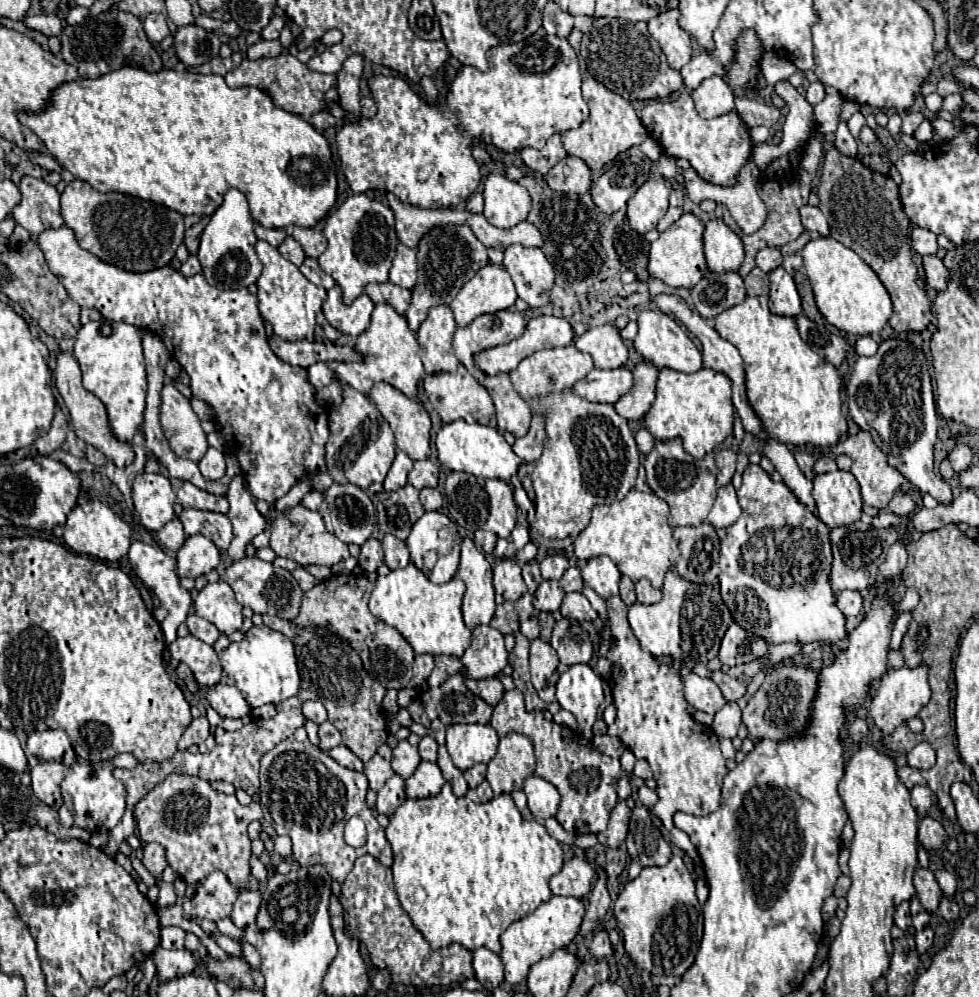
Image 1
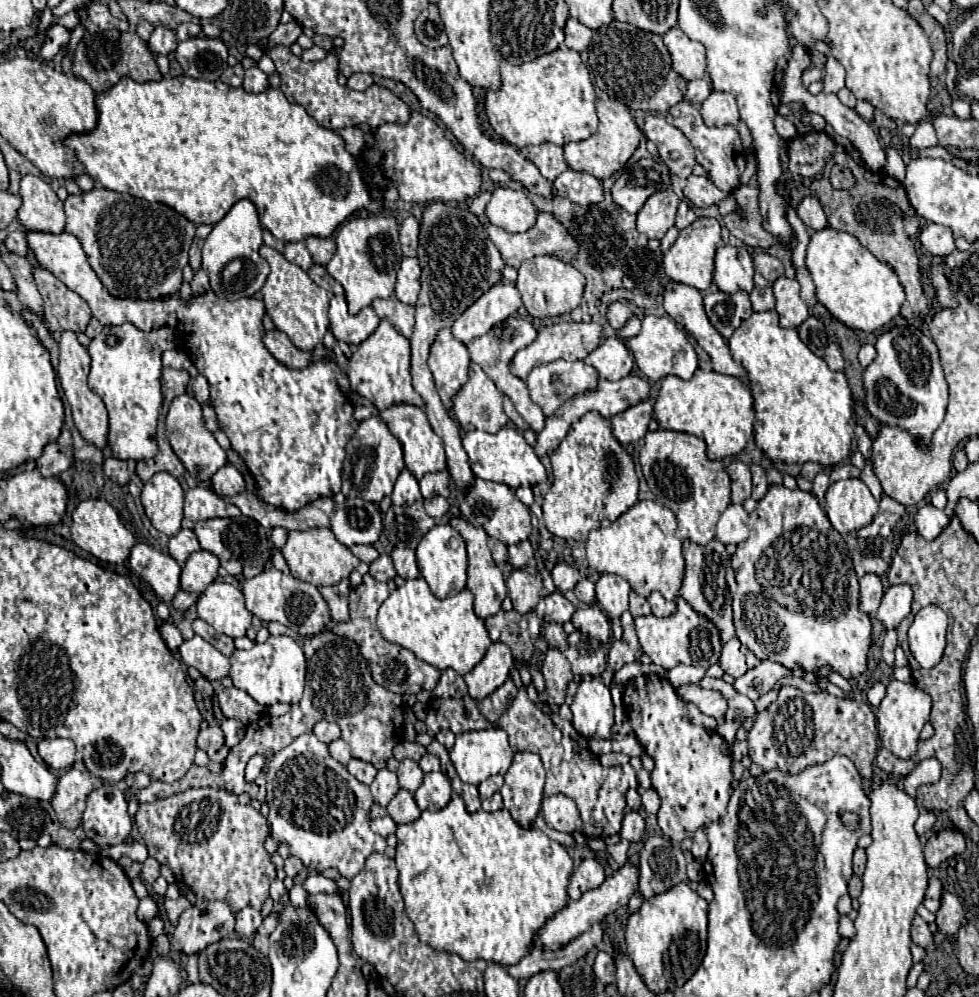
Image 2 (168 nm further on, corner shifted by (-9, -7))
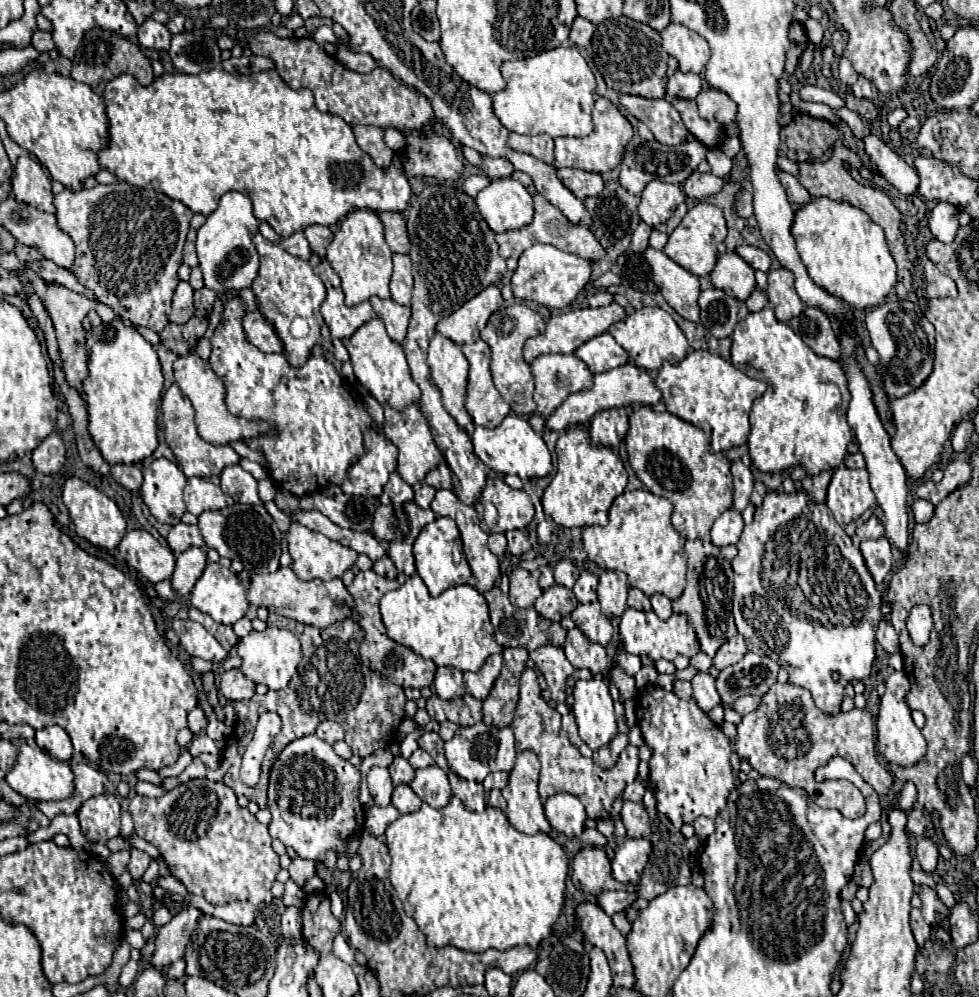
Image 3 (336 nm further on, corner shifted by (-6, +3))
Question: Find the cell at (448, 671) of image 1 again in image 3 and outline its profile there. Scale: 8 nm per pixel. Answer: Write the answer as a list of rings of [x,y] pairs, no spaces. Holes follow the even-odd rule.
[[[450,666],[438,668],[436,678],[434,678],[434,690],[444,700],[464,696],[466,688],[464,688],[464,682],[462,682],[462,672],[456,670],[456,668],[450,668]]]

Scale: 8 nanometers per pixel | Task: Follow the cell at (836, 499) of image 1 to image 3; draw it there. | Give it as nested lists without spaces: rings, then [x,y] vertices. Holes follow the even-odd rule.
[[[840,464],[828,486],[826,506],[834,514],[836,522],[844,528],[860,518],[868,508],[876,506],[876,496],[868,482],[866,470],[852,470]]]

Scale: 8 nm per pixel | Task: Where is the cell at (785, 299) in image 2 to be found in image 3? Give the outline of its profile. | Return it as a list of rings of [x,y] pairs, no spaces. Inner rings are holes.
[[[786,268],[768,272],[768,302],[776,312],[780,322],[790,322],[790,318],[798,316],[806,304],[800,300],[794,288],[794,274]]]

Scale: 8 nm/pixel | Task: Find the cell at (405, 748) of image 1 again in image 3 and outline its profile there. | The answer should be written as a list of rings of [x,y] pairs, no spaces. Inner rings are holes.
[[[400,756],[394,758],[394,762],[390,764],[388,770],[390,770],[394,786],[398,786],[398,784],[410,784],[410,780],[414,778],[414,768],[410,766],[410,762],[406,758],[400,758]]]

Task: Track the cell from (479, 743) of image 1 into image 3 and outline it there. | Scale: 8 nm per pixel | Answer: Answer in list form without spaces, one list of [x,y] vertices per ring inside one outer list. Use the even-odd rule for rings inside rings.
[[[474,724],[466,728],[458,728],[452,740],[444,744],[444,754],[448,760],[450,770],[464,778],[482,782],[490,772],[510,772],[516,762],[516,750],[514,750],[514,734],[510,728],[496,728],[486,724]]]

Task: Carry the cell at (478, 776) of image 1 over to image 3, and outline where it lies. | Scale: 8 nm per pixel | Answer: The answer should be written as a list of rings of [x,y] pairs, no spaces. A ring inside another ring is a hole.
[[[492,772],[486,776],[486,780],[482,782],[485,792],[490,792],[492,789],[504,788],[508,784],[509,773],[508,772]]]

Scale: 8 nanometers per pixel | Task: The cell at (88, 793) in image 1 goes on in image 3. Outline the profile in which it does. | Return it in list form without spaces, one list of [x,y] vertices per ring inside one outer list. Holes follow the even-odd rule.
[[[102,794],[86,800],[78,812],[82,834],[90,840],[110,840],[120,834],[120,802],[114,794]]]

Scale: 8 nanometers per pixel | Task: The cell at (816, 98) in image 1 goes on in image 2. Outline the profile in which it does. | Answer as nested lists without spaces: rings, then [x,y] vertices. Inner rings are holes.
[[[827,54],[827,64],[825,64],[825,76],[823,76],[823,92],[825,94],[835,94],[845,86],[845,70],[843,66]]]

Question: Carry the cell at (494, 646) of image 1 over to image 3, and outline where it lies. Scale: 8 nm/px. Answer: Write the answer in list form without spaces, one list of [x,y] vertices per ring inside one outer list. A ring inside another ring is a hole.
[[[492,654],[482,670],[478,672],[464,672],[464,684],[466,692],[470,692],[476,700],[488,698],[488,692],[492,690],[492,684],[496,682],[496,676],[500,674],[502,668],[502,654]]]

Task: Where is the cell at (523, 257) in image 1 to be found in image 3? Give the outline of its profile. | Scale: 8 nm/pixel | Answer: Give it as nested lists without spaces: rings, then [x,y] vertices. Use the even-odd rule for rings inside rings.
[[[534,244],[520,256],[510,286],[514,298],[518,300],[534,300],[548,308],[566,308],[576,298],[576,294],[588,284],[590,274],[592,274],[592,262],[576,254],[558,250],[550,244]]]

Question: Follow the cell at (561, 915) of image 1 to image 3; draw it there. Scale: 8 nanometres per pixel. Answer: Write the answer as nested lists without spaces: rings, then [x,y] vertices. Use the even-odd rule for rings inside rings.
[[[628,838],[616,850],[612,860],[612,874],[620,882],[636,882],[648,862],[652,852],[652,842],[648,838]]]

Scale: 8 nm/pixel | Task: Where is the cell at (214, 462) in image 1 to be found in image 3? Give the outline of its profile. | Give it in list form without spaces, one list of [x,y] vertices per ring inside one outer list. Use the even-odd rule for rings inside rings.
[[[238,464],[222,470],[220,488],[224,494],[232,496],[234,502],[240,502],[240,504],[260,504],[262,502],[258,496],[258,482],[254,480],[252,474],[242,470]]]

